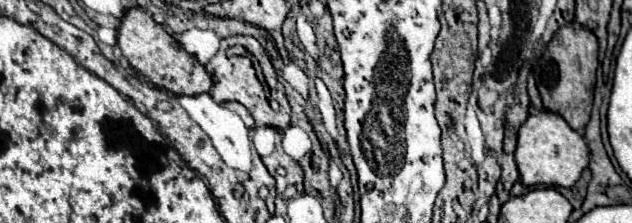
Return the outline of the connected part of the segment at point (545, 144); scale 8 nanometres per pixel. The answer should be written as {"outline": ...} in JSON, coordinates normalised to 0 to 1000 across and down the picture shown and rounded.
{"outline":[[[859,489],[847,516],[837,516],[834,543],[824,561],[815,722],[828,830],[907,839],[922,758],[932,740],[932,659],[926,623],[913,587],[907,587],[884,507]]]}

